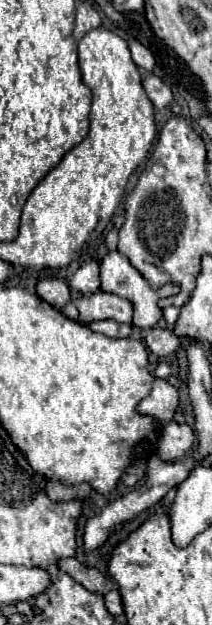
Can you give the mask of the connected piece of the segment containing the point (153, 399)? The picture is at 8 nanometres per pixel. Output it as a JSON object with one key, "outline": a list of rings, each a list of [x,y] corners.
{"outline":[[[155,379],[153,391],[139,403],[139,411],[153,415],[161,425],[173,419],[173,411],[179,405],[179,391],[167,379]]]}

